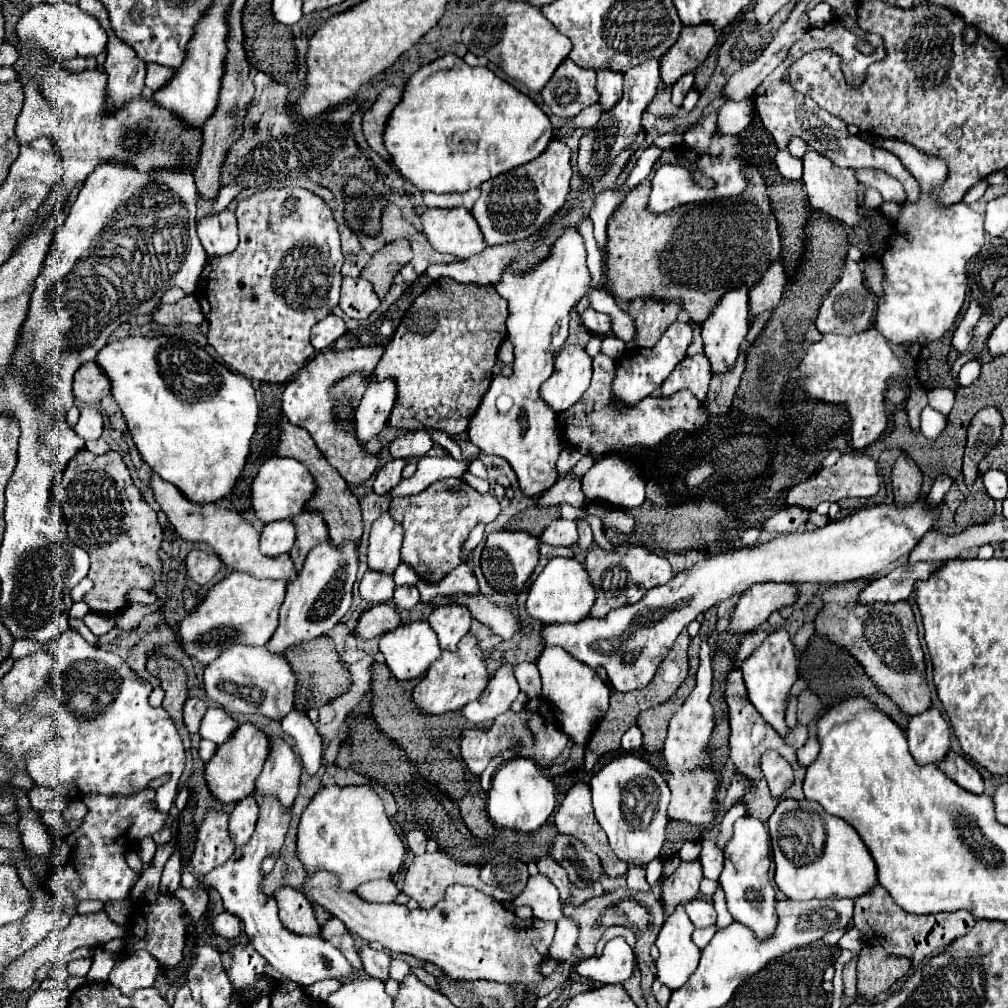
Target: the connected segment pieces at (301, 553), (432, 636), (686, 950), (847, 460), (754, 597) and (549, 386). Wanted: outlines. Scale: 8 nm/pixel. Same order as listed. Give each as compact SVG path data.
M303 510L301 514L293 516L291 520L293 520L295 528L297 528L297 542L291 548L289 556L291 556L293 564L295 564L295 572L299 574L309 550L313 550L319 542L329 540L329 530L327 530L323 518L319 516L319 512Z
M425 620L409 622L383 634L379 650L393 676L399 680L411 680L425 674L441 654L437 634Z
M677 906L657 936L659 958L655 960L655 978L669 990L681 988L697 968L701 950L691 940L693 930L695 926L685 910Z
M841 456L839 462L831 468L821 468L815 476L811 476L807 482L801 482L799 486L791 488L785 496L785 506L801 506L805 510L815 510L815 506L823 500L837 502L847 496L875 496L881 486L879 474L877 474L877 462L871 456Z
M761 582L759 586L751 586L743 592L733 612L729 632L751 632L767 622L773 612L783 610L785 606L793 606L797 598L799 590L795 584Z
M579 344L563 346L555 356L555 370L543 382L541 396L557 412L571 408L589 388L591 382L591 356Z

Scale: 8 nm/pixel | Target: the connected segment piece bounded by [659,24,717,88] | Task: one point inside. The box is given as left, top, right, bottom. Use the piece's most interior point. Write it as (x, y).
(690, 51)

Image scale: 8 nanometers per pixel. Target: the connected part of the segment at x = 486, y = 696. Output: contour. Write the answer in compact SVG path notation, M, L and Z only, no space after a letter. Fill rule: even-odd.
M505 662L489 680L487 690L477 700L463 706L461 712L467 718L467 722L481 724L485 720L493 720L499 714L507 712L517 696L519 696L519 684L515 680L511 664Z

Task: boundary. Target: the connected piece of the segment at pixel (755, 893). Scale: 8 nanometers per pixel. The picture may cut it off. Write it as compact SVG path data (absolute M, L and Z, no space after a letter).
M743 816L735 822L735 834L725 848L725 868L719 878L727 894L727 908L735 922L747 926L759 940L767 940L777 926L775 914L775 888L769 880L771 866L771 850L769 850L769 834L761 820Z

